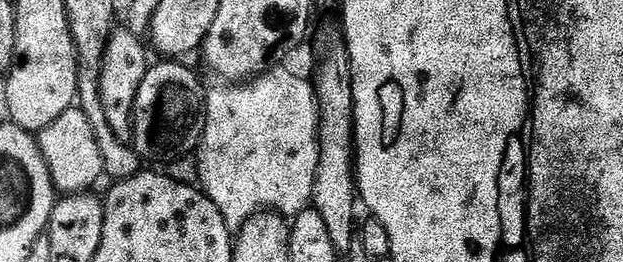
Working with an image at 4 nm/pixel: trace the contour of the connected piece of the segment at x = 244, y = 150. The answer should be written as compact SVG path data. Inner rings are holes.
M269 71L262 76L256 76L250 82L239 82L234 86L219 86L215 93L208 95L205 100L205 115L203 117L203 136L199 140L197 149L197 163L199 166L198 183L201 191L208 196L217 206L221 218L227 223L228 228L238 230L250 216L255 216L258 212L274 210L284 218L294 218L311 204L311 194L315 185L315 174L317 172L317 162L319 161L319 107L315 99L313 84L310 79L298 80L295 76L286 76L279 71Z

